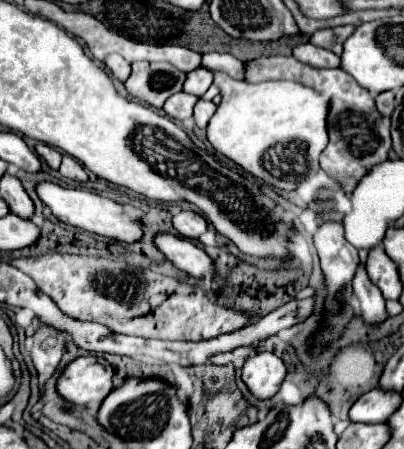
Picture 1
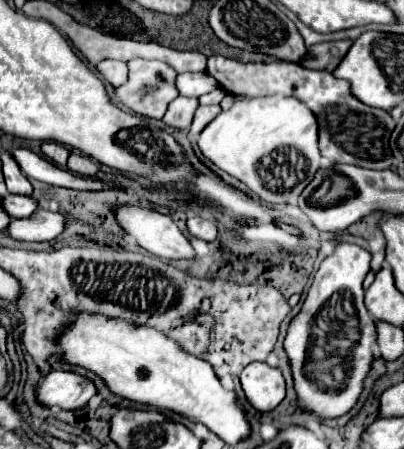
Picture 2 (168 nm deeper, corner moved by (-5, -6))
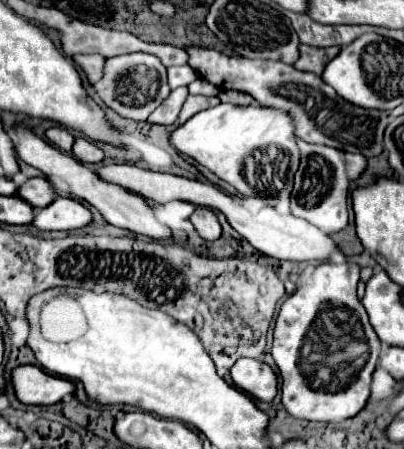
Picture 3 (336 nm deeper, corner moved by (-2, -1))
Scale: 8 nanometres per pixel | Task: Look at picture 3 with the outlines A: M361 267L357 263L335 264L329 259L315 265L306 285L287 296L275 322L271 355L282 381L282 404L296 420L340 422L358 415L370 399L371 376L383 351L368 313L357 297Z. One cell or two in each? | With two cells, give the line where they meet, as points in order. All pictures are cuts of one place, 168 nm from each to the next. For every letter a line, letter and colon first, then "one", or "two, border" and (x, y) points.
A: one

